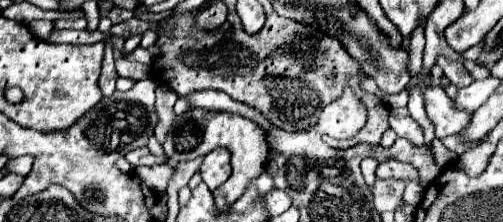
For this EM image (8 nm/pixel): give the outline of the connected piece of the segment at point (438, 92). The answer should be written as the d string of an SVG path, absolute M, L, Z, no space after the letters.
M424 86L424 108L426 116L434 124L436 138L444 138L452 132L460 132L466 124L470 114L454 110L452 100L446 96L446 92L440 86Z

